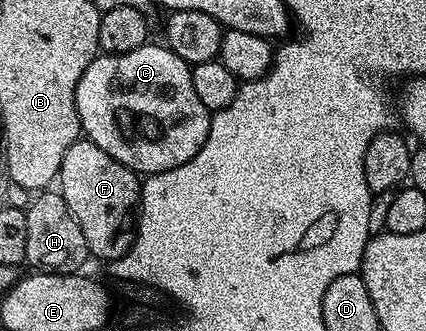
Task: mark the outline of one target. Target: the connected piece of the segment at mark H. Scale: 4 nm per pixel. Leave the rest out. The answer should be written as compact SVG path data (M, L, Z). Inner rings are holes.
M47 189L33 196L30 207L25 208L28 221L28 241L24 244L26 263L35 272L51 271L57 275L72 275L83 270L88 260L84 233L80 225L76 225L76 217L68 213L68 205L64 201L61 190Z

